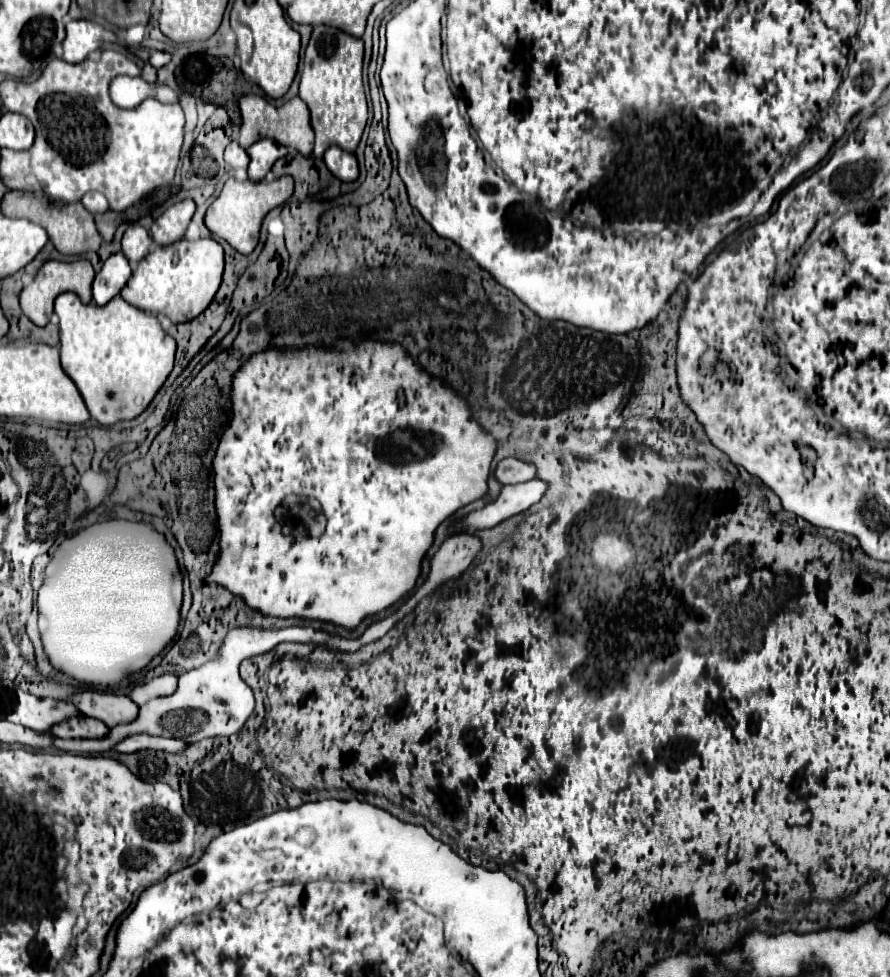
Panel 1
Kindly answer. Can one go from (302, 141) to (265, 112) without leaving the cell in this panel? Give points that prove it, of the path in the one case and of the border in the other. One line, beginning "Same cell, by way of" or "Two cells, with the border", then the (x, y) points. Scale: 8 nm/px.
Same cell, by way of (287, 129)

